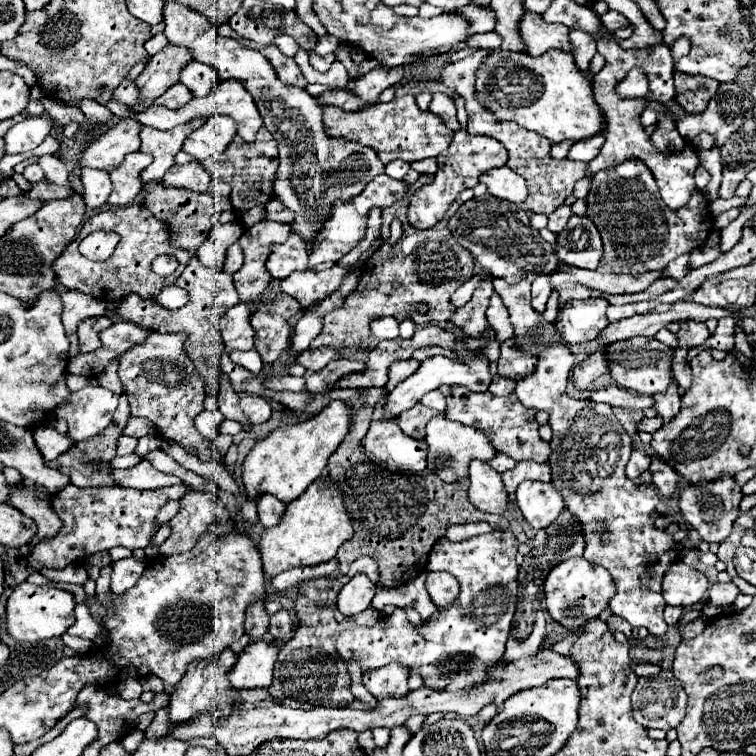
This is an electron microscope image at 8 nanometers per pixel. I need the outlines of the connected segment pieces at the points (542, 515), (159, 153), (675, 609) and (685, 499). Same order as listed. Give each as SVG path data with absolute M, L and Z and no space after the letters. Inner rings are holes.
M522 482L516 490L516 502L534 530L550 526L564 510L560 492L546 482Z
M194 118L192 122L186 124L178 124L172 130L156 130L150 126L144 126L140 132L142 138L142 152L154 154L152 164L142 172L142 182L152 182L152 180L162 180L164 174L170 170L174 162L174 156L182 150L184 140L188 138L190 132L194 132L200 124L204 122L204 118Z
M666 605L663 617L669 626L675 625L682 617L683 608L680 606Z
M720 478L720 482L682 488L682 498L678 502L680 502L682 520L690 528L694 528L702 536L702 540L720 544L730 534L734 520L740 516L740 510L738 510L740 500L742 500L740 486L734 482L734 478Z

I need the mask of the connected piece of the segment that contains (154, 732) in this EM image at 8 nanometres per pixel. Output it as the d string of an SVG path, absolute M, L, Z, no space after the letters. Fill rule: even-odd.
M166 708L156 712L156 718L152 720L152 724L146 728L144 738L152 738L152 736L166 736L170 734L170 726L168 726L168 716L166 716Z

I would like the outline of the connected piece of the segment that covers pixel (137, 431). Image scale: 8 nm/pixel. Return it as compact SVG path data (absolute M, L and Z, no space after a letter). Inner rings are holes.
M130 418L126 428L124 428L124 434L130 434L130 436L148 436L148 434L156 434L154 430L154 424L148 420L148 418Z

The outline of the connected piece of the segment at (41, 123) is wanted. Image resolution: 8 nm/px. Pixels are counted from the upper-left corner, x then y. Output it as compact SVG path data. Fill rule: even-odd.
M30 116L20 124L14 124L4 136L6 154L20 154L40 146L44 138L52 132L52 126L52 120L44 116Z

